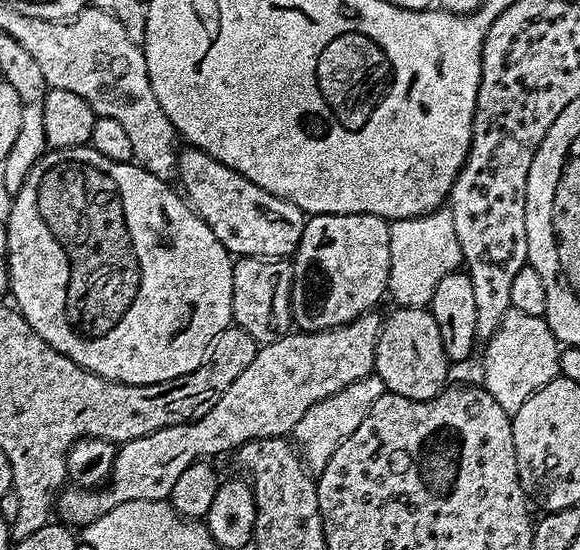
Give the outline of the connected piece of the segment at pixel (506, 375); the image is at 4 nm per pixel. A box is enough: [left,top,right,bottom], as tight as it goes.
[482,310,561,414]

